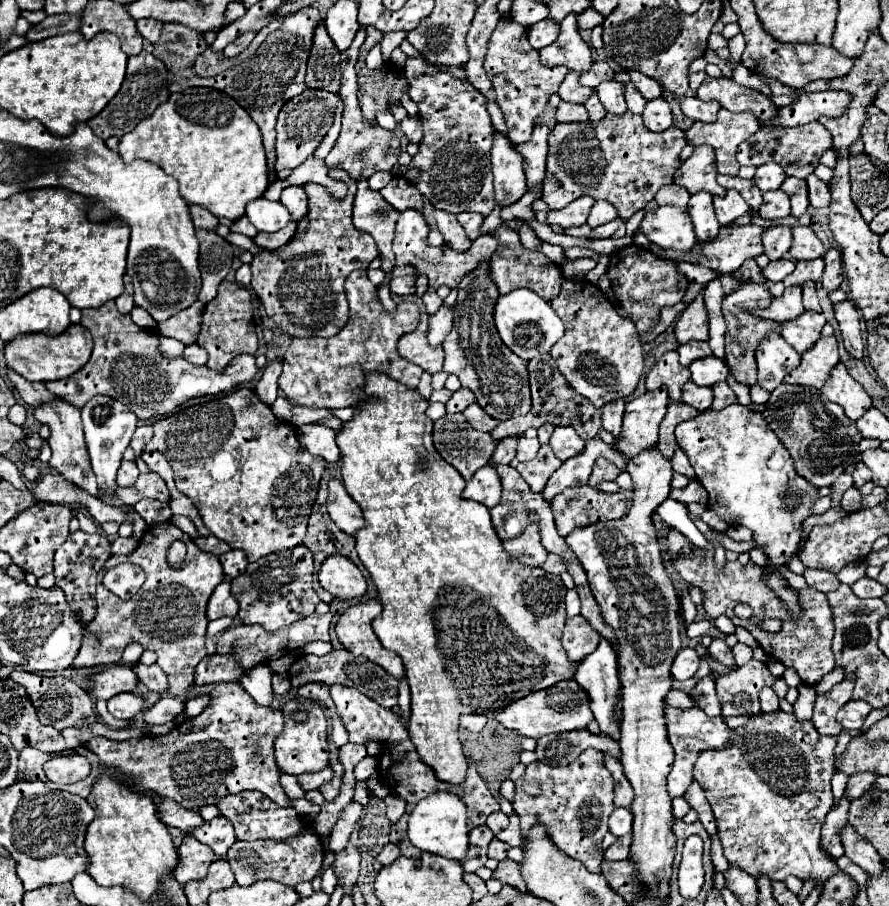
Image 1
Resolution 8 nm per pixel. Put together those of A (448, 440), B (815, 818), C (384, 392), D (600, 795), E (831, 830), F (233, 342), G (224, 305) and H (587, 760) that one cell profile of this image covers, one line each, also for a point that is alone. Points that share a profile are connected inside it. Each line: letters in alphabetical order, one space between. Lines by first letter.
A
B
C
D H
E
F G

